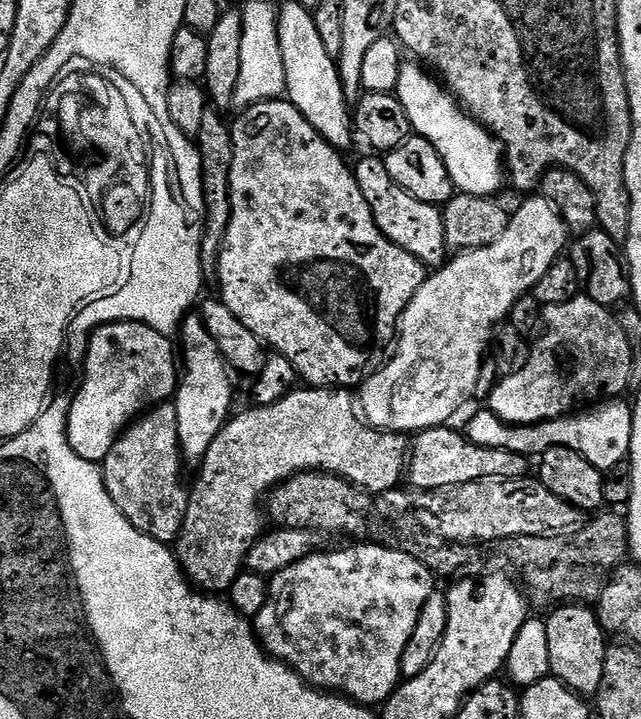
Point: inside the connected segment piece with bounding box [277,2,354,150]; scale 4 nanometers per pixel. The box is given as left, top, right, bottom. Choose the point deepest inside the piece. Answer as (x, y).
(313, 85)

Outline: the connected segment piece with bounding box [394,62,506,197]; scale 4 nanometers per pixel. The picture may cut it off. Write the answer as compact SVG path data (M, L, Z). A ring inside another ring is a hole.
M416 62L411 63L401 63L398 86L394 94L400 99L402 106L406 106L406 114L412 123L413 133L426 138L430 142L430 146L434 146L434 150L438 150L438 154L446 162L446 170L452 179L453 189L471 196L495 197L496 191L502 186L505 187L506 184L506 161L504 148L500 141L476 117L470 116L462 110L460 101L445 89L443 83L434 79L433 73L427 67Z

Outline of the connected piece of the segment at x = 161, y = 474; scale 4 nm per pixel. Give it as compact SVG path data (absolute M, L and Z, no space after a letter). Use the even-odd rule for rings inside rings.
M175 403L157 404L148 409L135 422L128 425L117 436L110 454L102 457L104 485L114 498L114 506L122 510L122 514L142 534L154 538L159 544L175 545L182 530L182 522L186 518L189 485L184 485L185 461L182 459L180 439L178 438L178 414Z

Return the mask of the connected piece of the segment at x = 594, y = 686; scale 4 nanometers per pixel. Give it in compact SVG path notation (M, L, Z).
M580 602L556 606L546 616L546 643L550 646L551 675L584 698L595 697L602 682L602 666L609 650L600 617Z

